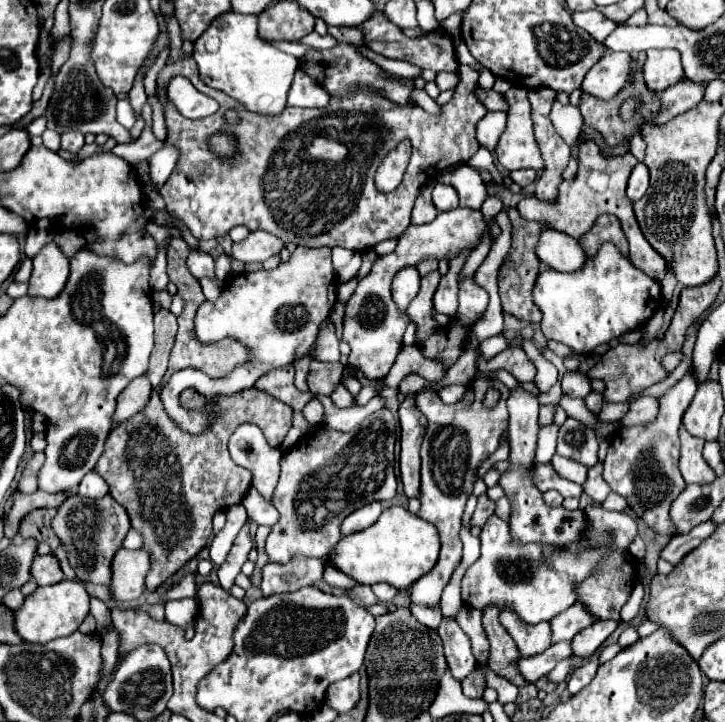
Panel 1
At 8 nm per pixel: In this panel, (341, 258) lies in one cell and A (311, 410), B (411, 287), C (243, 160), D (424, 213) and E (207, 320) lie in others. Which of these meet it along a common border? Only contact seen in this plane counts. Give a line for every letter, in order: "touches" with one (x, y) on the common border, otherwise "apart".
A: apart
B: apart
C: touches (345, 248)
D: apart
E: touches (331, 255)

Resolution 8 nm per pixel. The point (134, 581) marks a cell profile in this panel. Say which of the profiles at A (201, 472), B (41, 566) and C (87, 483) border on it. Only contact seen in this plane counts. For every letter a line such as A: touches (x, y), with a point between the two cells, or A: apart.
A: touches (150, 566)
B: apart
C: apart

